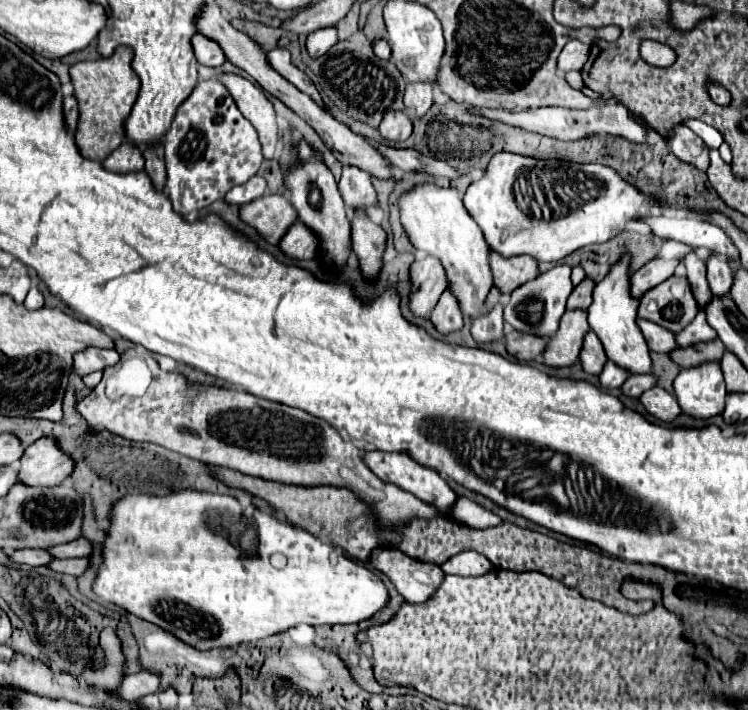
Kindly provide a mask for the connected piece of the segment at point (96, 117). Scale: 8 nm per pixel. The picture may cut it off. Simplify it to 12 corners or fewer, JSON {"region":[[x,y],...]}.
{"region":[[133,52],[77,62],[77,146],[107,158],[139,94]]}

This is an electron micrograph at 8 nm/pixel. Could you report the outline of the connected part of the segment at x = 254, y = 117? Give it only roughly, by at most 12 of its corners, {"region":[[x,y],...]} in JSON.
{"region":[[219,74],[253,124],[263,156],[277,148],[277,120],[265,92],[239,74]]}

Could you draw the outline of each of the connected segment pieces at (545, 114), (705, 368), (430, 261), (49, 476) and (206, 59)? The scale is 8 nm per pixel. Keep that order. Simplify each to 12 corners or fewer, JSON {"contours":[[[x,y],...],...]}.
{"contours":[[[623,106],[589,110],[537,108],[509,114],[475,108],[501,120],[561,140],[593,132],[647,142]],[[719,362],[681,370],[673,382],[685,414],[723,412],[725,378]],[[435,256],[415,260],[411,310],[427,318],[447,288],[447,272]],[[53,438],[27,446],[17,480],[25,486],[57,486],[73,462]],[[197,34],[191,44],[199,64],[221,66],[225,52],[215,40]]]}

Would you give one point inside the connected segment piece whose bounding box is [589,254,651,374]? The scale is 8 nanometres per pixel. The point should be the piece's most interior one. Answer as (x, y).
(613, 315)

